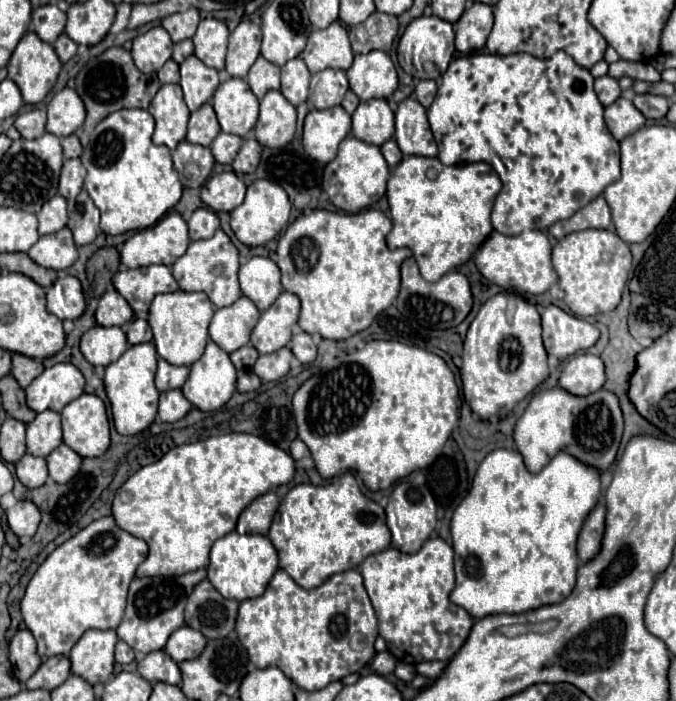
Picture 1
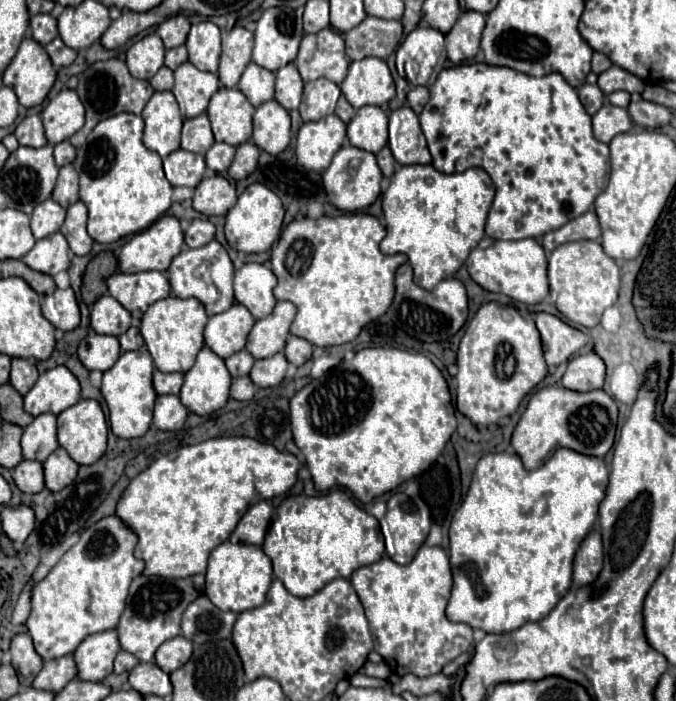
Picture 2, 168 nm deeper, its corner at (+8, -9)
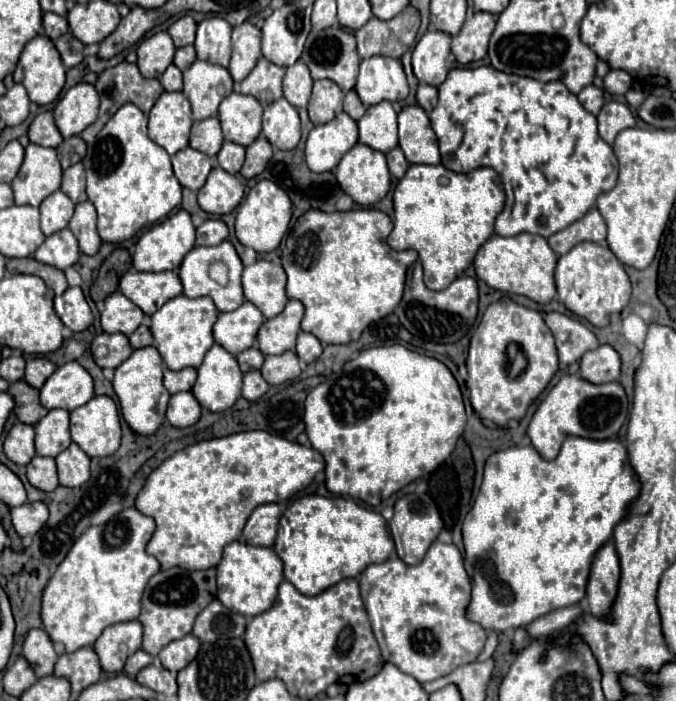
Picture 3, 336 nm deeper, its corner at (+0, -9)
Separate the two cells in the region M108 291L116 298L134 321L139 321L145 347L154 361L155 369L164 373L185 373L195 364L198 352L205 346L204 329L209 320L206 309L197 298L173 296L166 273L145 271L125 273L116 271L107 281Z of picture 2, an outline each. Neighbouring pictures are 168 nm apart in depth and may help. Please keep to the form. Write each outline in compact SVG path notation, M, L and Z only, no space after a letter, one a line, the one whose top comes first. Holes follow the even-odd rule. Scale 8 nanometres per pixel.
M116 271L108 278L107 287L111 296L130 312L134 321L140 321L154 302L172 295L166 273L157 271Z
M172 294L149 306L138 325L155 369L164 373L188 372L195 364L198 352L205 346L203 334L208 320L206 309L197 298L182 299Z

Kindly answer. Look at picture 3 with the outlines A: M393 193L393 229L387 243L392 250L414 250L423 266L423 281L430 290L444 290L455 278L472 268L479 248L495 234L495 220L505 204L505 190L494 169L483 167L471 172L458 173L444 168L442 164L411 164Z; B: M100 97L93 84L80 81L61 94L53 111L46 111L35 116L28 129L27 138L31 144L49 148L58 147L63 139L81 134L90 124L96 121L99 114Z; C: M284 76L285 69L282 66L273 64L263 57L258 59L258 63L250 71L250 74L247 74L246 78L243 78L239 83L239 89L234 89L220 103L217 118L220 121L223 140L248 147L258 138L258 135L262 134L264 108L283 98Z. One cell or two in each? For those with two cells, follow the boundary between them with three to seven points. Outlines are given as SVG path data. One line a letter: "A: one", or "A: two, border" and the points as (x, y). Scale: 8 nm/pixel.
A: one
B: two, border (53, 111), (53, 120), (63, 138)
C: two, border (239, 89), (242, 93), (254, 97), (264, 107)

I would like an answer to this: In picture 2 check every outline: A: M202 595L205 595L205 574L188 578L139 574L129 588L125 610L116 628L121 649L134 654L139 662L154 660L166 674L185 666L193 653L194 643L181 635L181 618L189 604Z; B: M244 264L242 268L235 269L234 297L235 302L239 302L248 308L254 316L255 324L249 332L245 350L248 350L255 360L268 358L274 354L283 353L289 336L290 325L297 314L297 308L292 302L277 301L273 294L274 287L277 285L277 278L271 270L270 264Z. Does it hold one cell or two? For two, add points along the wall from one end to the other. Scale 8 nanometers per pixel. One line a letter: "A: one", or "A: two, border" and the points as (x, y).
A: two, border (180, 635), (166, 639), (155, 650), (154, 659)
B: two, border (277, 301), (269, 314), (255, 320)

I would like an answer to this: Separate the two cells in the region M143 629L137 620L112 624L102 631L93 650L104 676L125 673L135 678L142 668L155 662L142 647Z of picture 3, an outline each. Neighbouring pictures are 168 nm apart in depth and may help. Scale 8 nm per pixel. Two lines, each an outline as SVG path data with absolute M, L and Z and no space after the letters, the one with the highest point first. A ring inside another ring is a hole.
M137 620L112 624L102 631L93 650L104 676L123 673L126 659L142 647L143 629Z
M140 649L126 659L123 673L135 678L142 668L146 668L146 666L149 666L153 662L155 662L155 658L147 654L145 650Z

